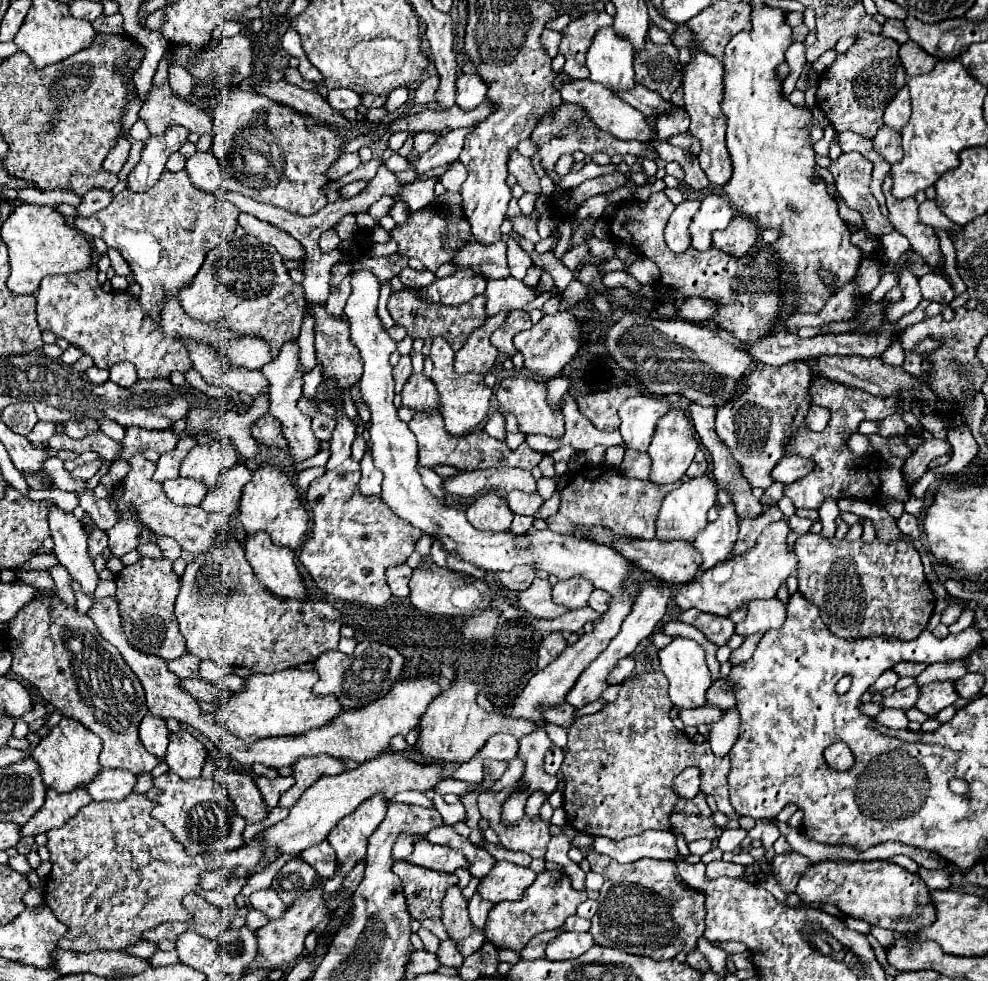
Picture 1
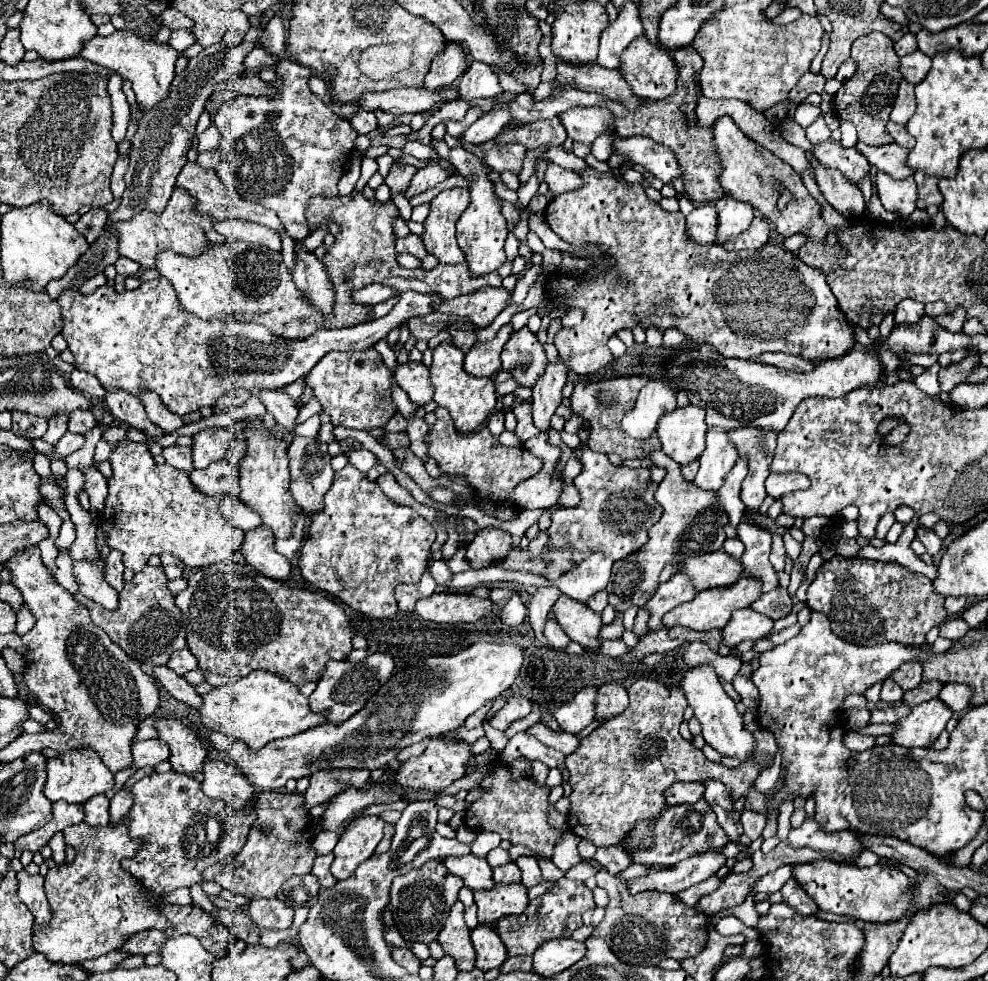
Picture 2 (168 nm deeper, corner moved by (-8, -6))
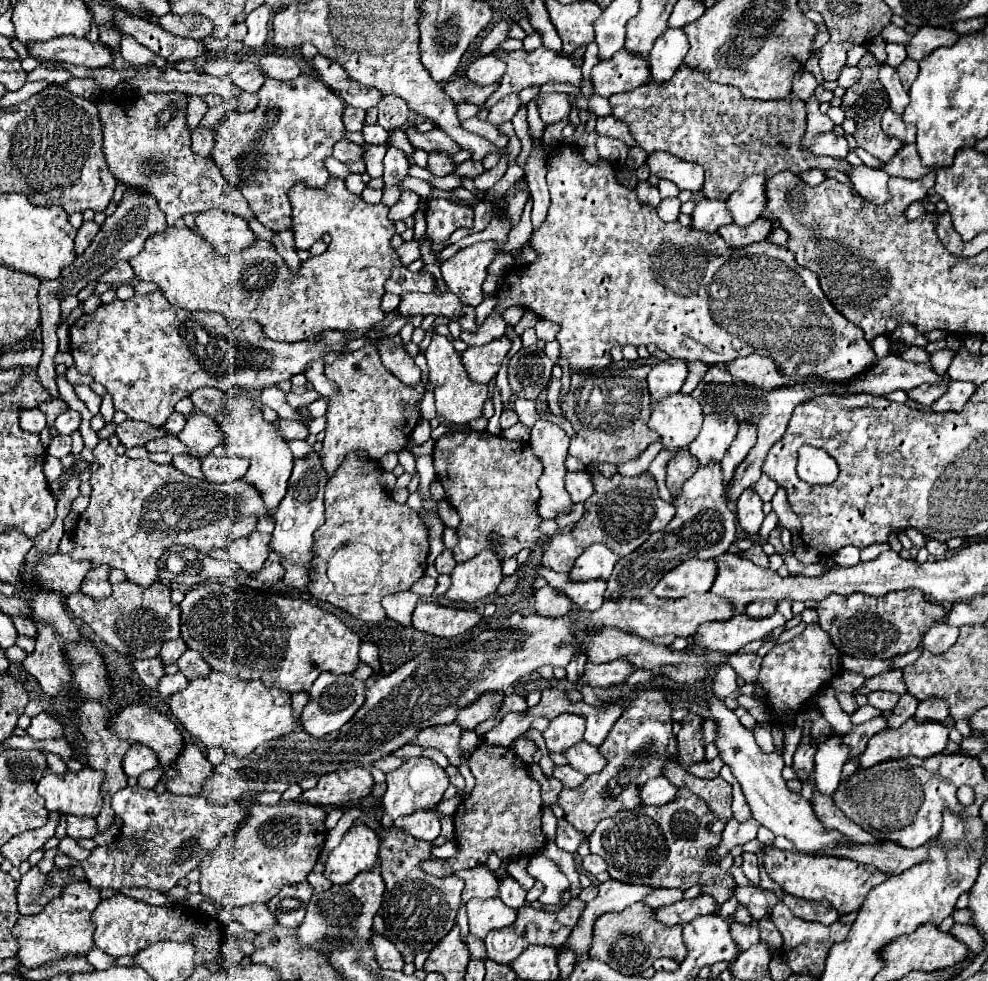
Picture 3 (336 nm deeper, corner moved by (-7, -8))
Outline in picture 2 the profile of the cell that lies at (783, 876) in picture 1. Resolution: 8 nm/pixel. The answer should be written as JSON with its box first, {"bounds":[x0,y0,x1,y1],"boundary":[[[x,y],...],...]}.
{"bounds":[781,877,817,915],"boundary":[[[791,877],[783,887],[781,887],[781,893],[783,893],[783,899],[789,907],[793,907],[797,913],[801,915],[811,915],[817,911],[817,905],[815,901],[805,893],[805,889]]]}

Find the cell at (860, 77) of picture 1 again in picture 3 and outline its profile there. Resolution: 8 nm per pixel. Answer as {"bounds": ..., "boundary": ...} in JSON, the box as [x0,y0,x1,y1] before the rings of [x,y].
{"bounds":[842,53,902,161],"boundary":[[[866,53],[860,61],[858,61],[858,69],[862,71],[862,79],[858,83],[854,83],[850,89],[846,89],[846,95],[842,97],[842,111],[846,113],[846,117],[852,117],[858,125],[856,125],[856,145],[862,147],[864,151],[868,151],[870,155],[882,159],[882,161],[890,161],[902,147],[902,141],[888,137],[882,129],[880,129],[880,119],[884,115],[884,111],[888,109],[888,97],[884,95],[884,89],[880,87],[880,81],[876,79],[876,71],[880,69],[880,63],[874,59],[872,53]]]}

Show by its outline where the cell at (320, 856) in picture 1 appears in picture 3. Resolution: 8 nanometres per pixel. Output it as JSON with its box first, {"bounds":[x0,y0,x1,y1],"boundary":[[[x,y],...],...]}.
{"bounds":[308,861,332,893],"boundary":[[[320,861],[308,873],[308,883],[314,887],[314,893],[322,893],[322,891],[328,891],[332,887],[332,883],[322,873],[324,873],[324,865]]]}

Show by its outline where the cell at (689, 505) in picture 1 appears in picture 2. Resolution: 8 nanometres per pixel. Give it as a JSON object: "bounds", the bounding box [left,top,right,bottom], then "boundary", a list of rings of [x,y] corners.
{"bounds":[695,429,737,491],"boundary":[[[709,429],[707,431],[707,449],[699,457],[699,471],[695,477],[695,485],[703,491],[719,491],[723,487],[725,475],[737,463],[737,451],[733,443],[729,443],[723,429]]]}

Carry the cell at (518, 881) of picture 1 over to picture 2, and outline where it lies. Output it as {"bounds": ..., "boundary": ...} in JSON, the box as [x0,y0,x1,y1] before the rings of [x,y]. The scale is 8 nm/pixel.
{"bounds":[475,883,529,923],"boundary":[[[495,883],[493,889],[479,889],[475,891],[477,903],[477,917],[481,923],[495,923],[503,915],[519,915],[529,905],[527,887],[523,883],[509,883],[501,885]]]}

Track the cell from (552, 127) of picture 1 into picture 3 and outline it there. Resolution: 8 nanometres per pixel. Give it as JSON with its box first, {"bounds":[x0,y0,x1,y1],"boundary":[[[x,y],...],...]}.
{"bounds":[646,151,704,191],"boundary":[[[660,151],[650,153],[646,163],[650,165],[652,175],[676,183],[678,189],[700,191],[704,185],[704,169],[696,163],[680,161],[678,157],[668,155],[668,153],[660,153]]]}

